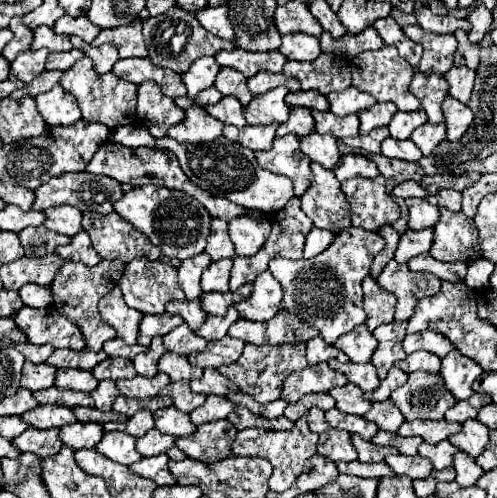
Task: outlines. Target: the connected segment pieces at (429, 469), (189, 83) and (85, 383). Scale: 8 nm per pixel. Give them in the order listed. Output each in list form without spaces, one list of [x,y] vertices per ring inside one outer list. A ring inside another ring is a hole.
[[[389,455],[385,463],[397,473],[397,475],[407,475],[409,479],[427,479],[433,473],[433,465],[423,459],[421,455],[415,457],[405,457],[405,455]]]
[[[209,57],[197,59],[197,63],[193,63],[193,67],[189,67],[189,71],[181,75],[187,87],[187,97],[193,99],[197,97],[199,91],[209,89],[215,83],[217,73],[219,73],[219,65],[215,59],[209,59]]]
[[[59,369],[55,375],[55,387],[57,389],[73,389],[89,393],[97,387],[97,381],[93,379],[91,371],[83,369]]]

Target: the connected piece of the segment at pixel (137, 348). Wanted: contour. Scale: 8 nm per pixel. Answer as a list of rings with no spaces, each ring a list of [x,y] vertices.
[[[111,339],[103,345],[103,351],[109,355],[109,357],[125,357],[125,359],[133,359],[137,353],[141,351],[147,351],[145,347],[141,345],[127,345],[123,343],[121,339]]]

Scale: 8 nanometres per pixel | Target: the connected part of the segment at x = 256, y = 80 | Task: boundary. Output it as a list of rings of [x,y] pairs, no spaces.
[[[259,71],[257,75],[247,79],[247,85],[251,89],[253,95],[263,95],[279,85],[285,85],[289,91],[299,91],[299,81],[297,79],[289,79],[283,73],[269,73],[269,71]]]

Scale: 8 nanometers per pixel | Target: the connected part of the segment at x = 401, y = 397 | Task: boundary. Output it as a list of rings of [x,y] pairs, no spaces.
[[[425,371],[411,373],[407,383],[391,393],[391,399],[407,421],[443,419],[445,411],[457,403],[445,387],[441,375],[431,375]]]

